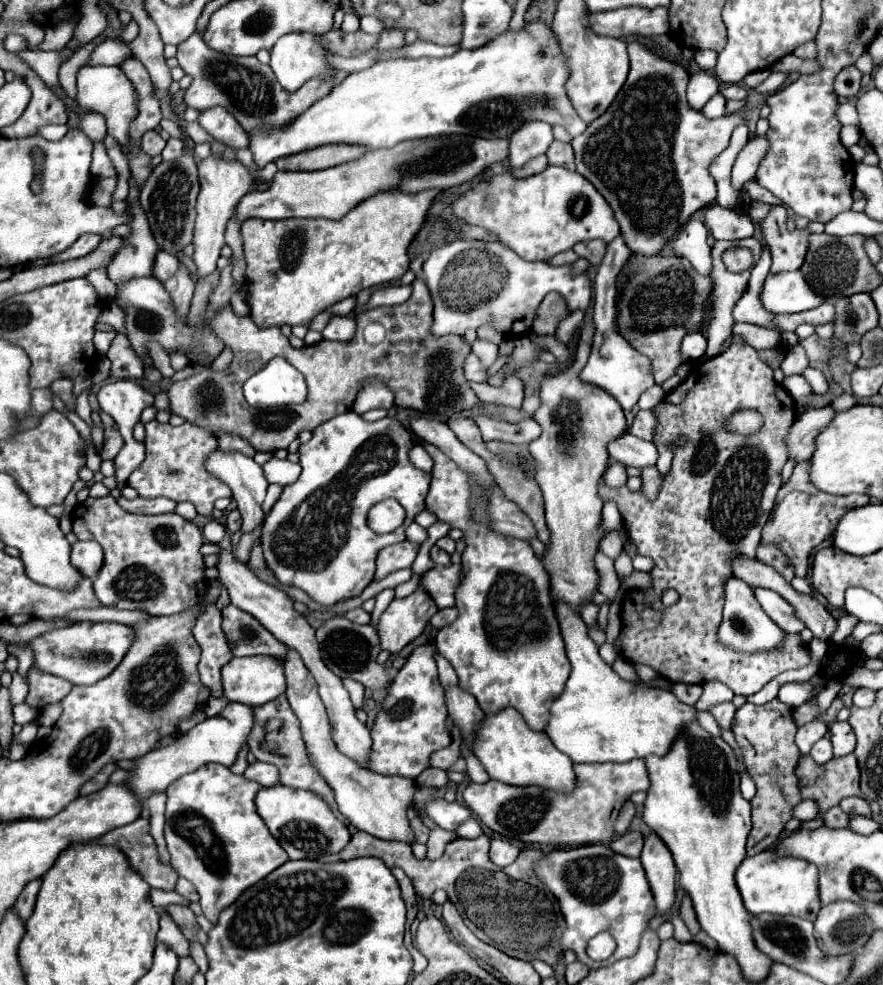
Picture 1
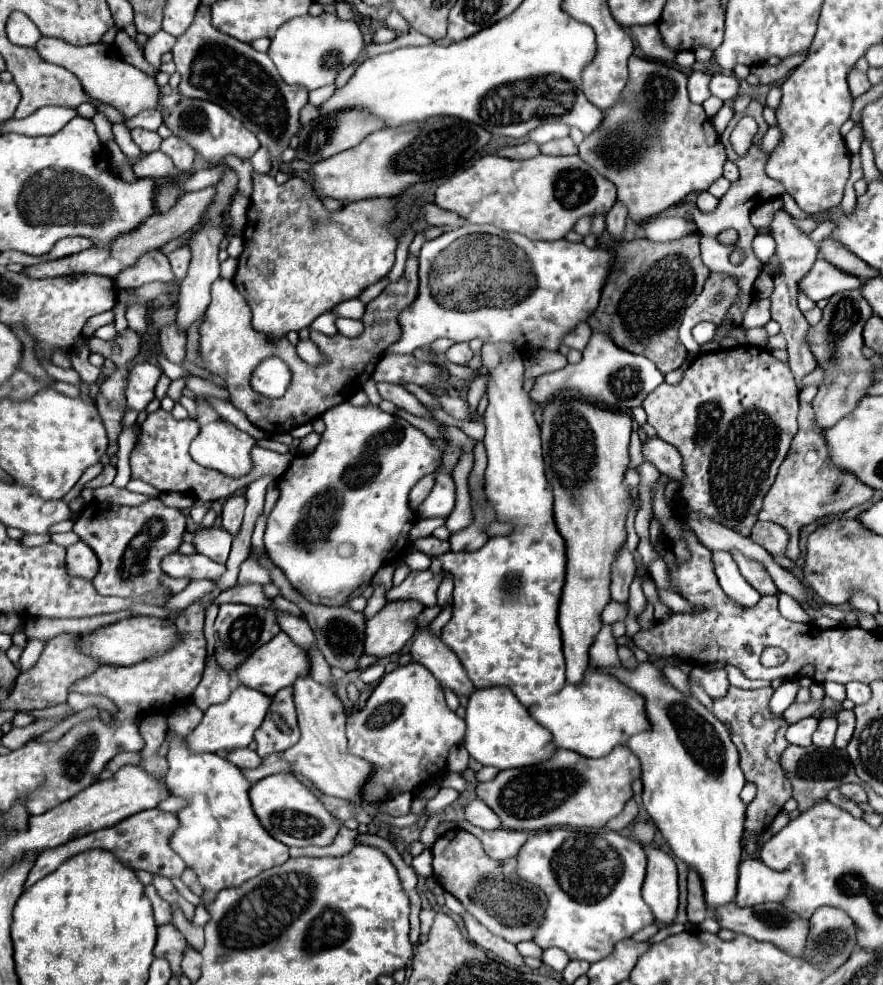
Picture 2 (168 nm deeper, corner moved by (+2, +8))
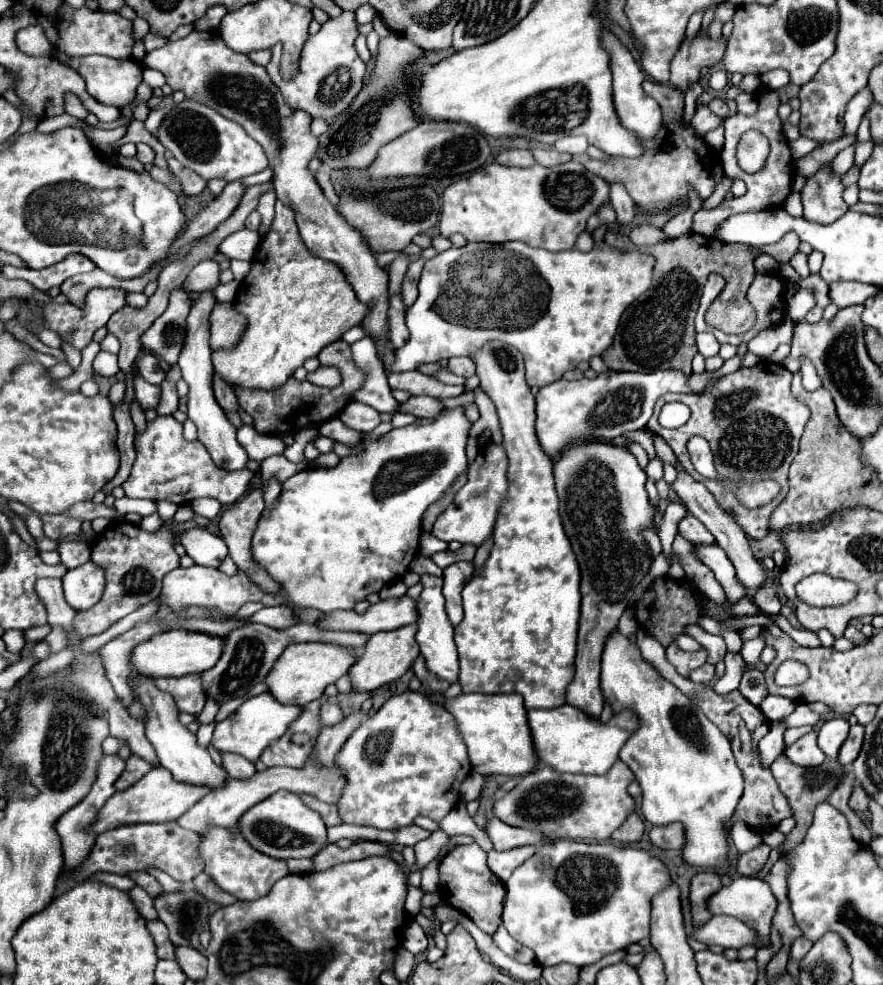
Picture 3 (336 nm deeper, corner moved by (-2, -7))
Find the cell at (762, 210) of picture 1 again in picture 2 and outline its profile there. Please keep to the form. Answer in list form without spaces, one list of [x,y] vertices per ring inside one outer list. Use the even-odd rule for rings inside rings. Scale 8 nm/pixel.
[[[755,236],[753,252],[755,252],[755,256],[759,256],[759,260],[763,264],[767,264],[771,260],[771,256],[775,254],[775,240],[771,236]]]

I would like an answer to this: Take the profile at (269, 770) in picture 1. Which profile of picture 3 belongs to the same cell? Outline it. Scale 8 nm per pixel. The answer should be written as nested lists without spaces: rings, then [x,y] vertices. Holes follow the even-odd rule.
[[[235,753],[223,755],[223,767],[231,779],[249,779],[251,775],[255,775],[255,765]]]

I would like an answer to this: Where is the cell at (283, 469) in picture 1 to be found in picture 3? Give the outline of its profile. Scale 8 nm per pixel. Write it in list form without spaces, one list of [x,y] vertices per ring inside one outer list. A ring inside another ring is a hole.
[[[171,415],[157,417],[153,423],[147,423],[145,433],[135,437],[135,451],[137,459],[133,463],[129,479],[123,483],[125,495],[133,499],[165,499],[181,505],[191,503],[199,497],[213,497],[221,505],[231,505],[247,493],[247,487],[255,477],[255,473],[249,469],[227,473],[215,467],[207,449],[199,441],[183,439],[183,425],[177,423]]]

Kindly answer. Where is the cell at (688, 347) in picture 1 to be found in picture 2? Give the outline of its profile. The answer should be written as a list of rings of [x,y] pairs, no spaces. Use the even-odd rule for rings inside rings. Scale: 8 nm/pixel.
[[[699,322],[695,328],[693,328],[693,338],[699,342],[699,344],[707,344],[715,338],[715,330],[717,326],[711,324],[711,322]]]

